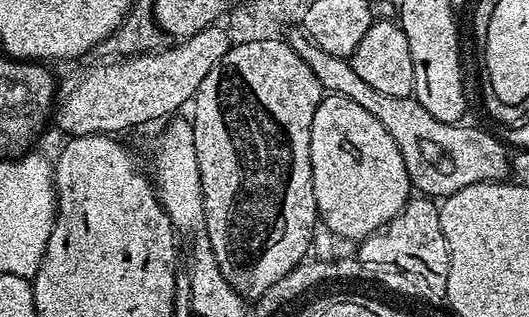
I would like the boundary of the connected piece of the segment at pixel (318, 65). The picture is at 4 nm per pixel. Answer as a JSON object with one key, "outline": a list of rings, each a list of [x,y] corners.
{"outline":[[[302,30],[288,31],[285,39],[293,50],[297,50],[297,54],[301,54],[309,70],[317,74],[317,82],[321,82],[324,93],[357,102],[357,106],[369,110],[369,114],[373,114],[377,122],[389,130],[393,142],[397,142],[397,150],[401,150],[401,158],[405,158],[412,187],[420,195],[444,200],[465,186],[498,183],[510,175],[511,156],[498,135],[495,137],[481,128],[462,123],[440,122],[413,96],[393,98],[389,94],[381,94],[381,90],[373,90],[373,86],[367,85],[353,70],[350,59],[325,54],[325,50],[321,50],[321,46],[313,43]]]}

